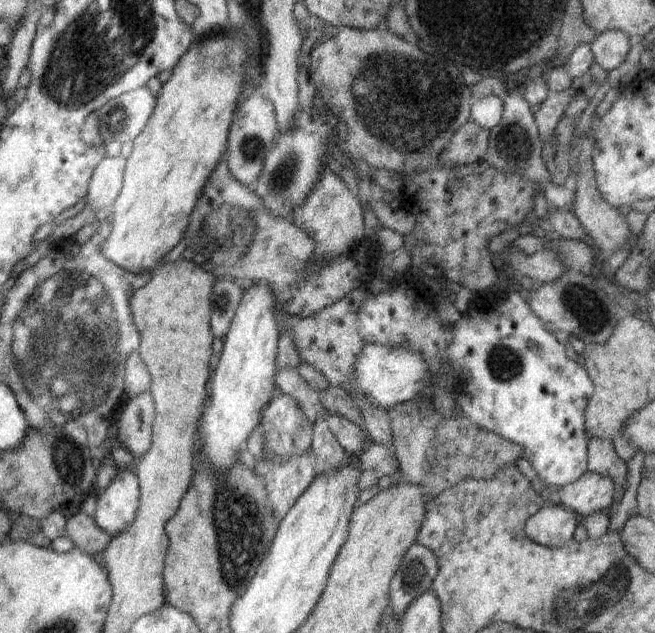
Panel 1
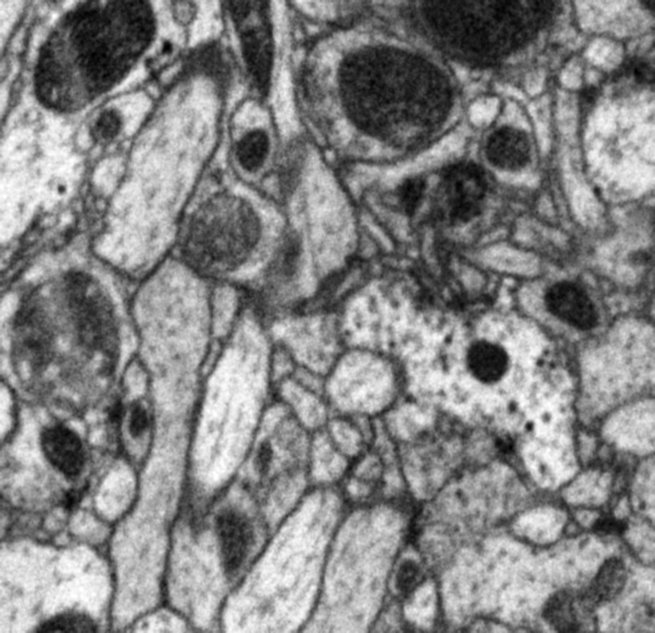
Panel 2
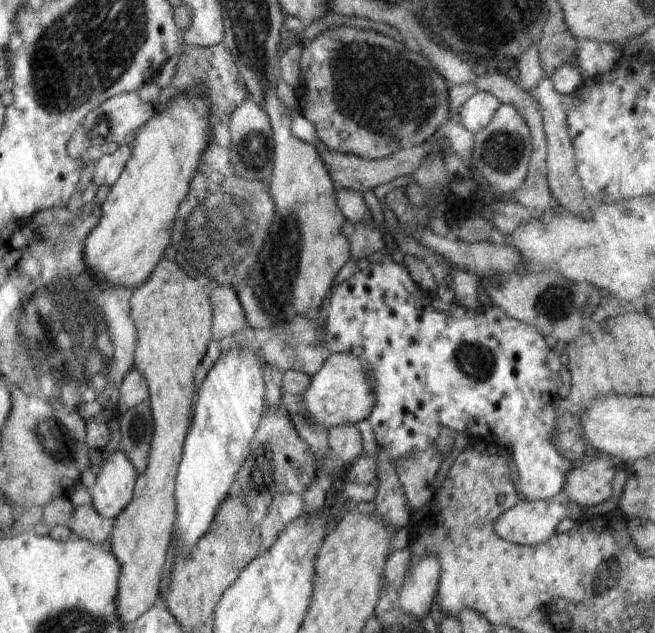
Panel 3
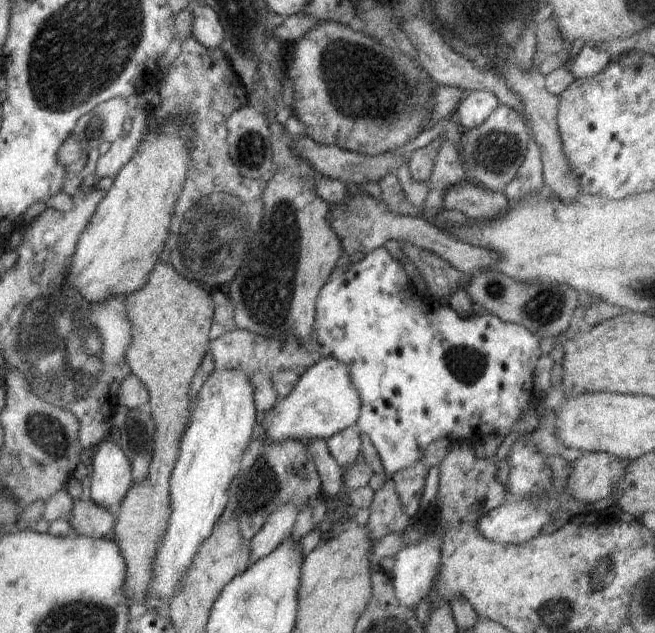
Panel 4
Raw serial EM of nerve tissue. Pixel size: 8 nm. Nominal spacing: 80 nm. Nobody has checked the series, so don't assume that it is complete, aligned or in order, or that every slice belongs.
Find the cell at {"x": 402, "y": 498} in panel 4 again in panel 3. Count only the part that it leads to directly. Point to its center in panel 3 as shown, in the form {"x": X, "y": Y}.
{"x": 417, "y": 474}

